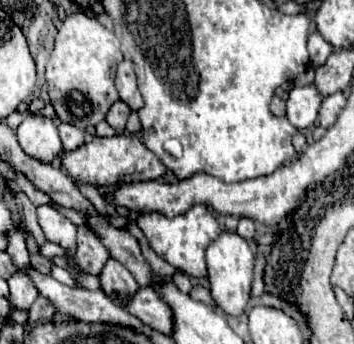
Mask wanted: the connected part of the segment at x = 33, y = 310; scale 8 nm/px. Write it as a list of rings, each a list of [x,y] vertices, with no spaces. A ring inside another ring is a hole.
[[[39,296],[35,302],[33,302],[33,306],[29,308],[29,318],[27,318],[27,322],[25,322],[25,326],[33,326],[35,322],[43,322],[43,320],[49,320],[51,316],[55,314],[55,306],[47,300],[47,298],[43,298],[43,296]]]

